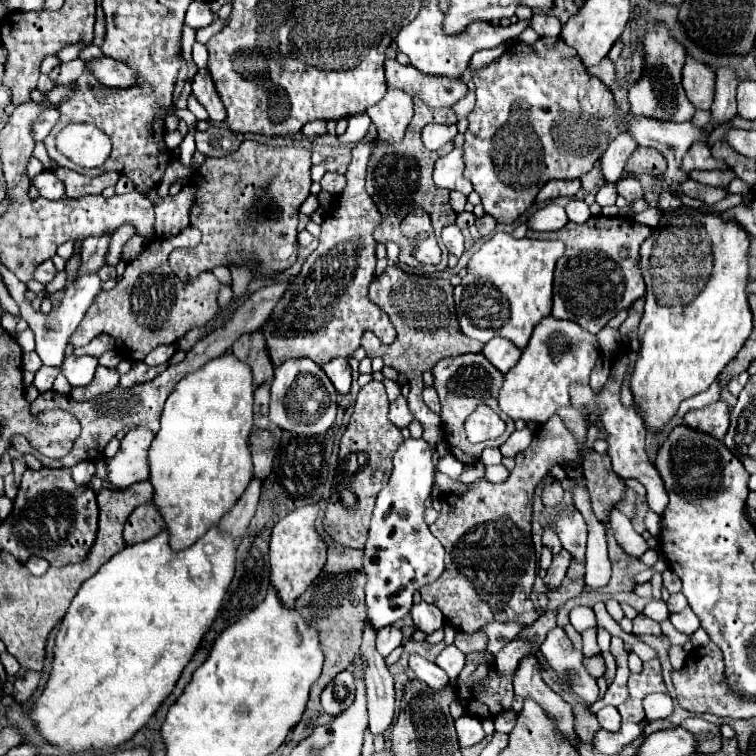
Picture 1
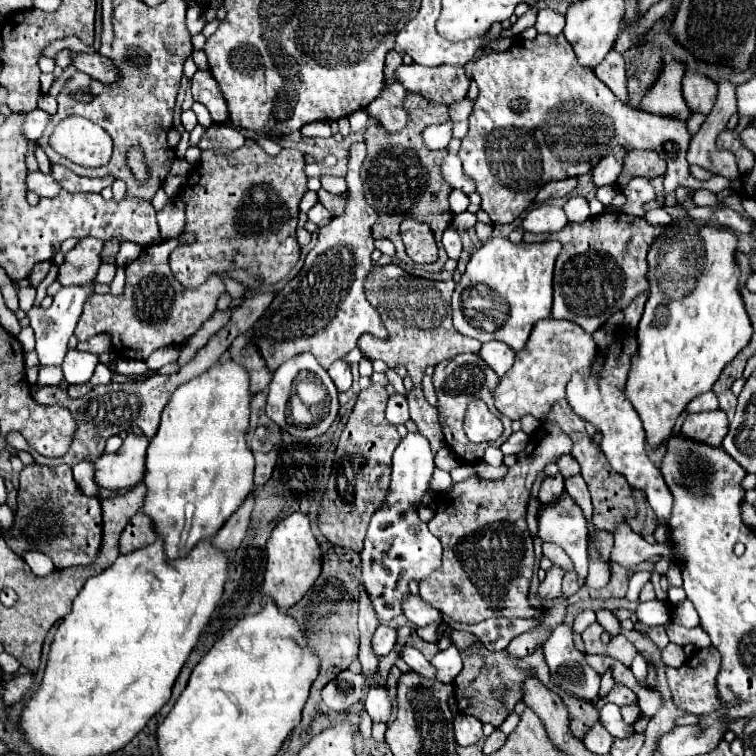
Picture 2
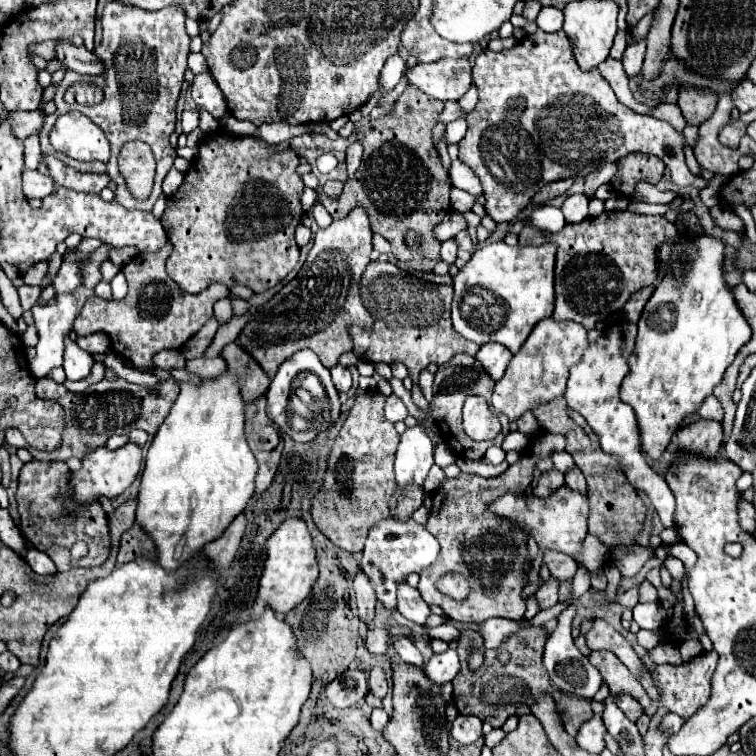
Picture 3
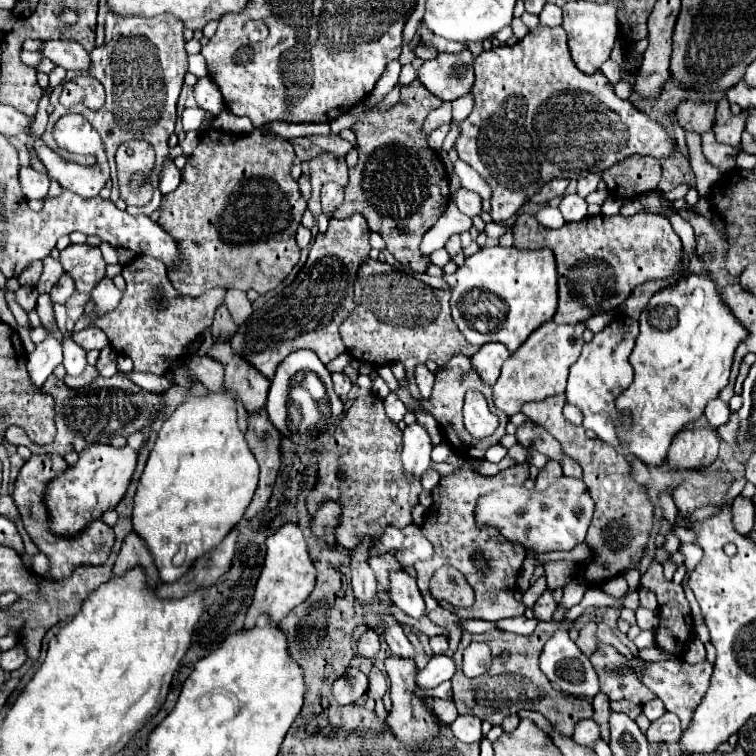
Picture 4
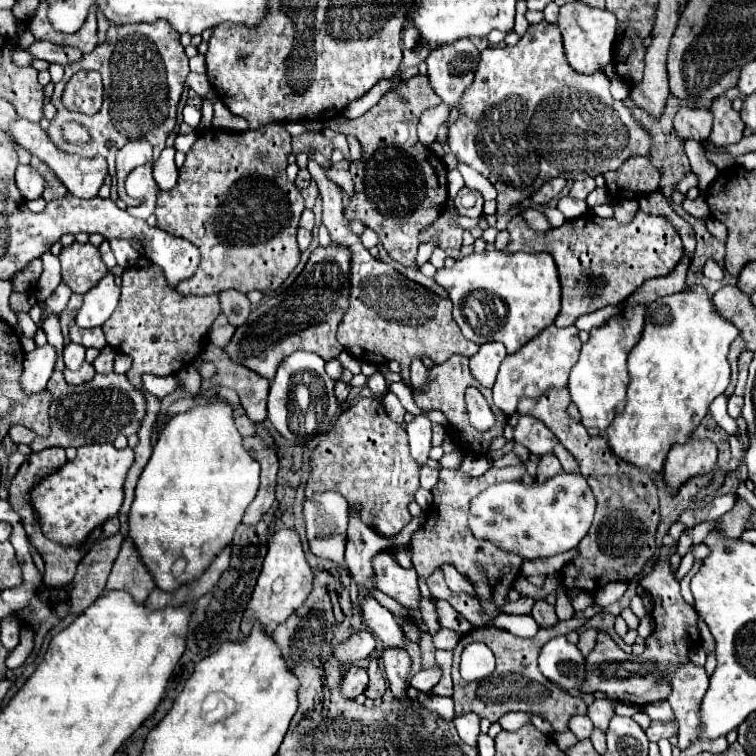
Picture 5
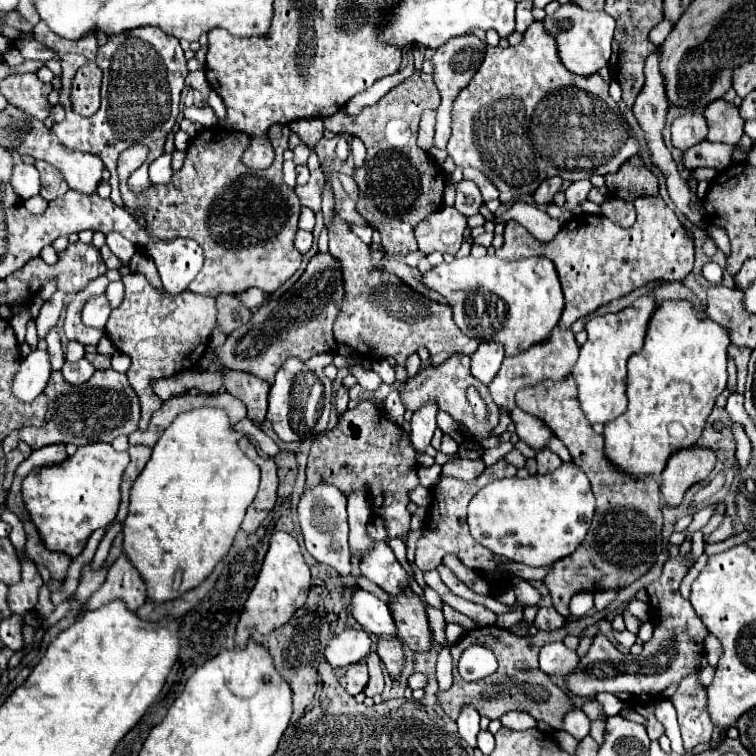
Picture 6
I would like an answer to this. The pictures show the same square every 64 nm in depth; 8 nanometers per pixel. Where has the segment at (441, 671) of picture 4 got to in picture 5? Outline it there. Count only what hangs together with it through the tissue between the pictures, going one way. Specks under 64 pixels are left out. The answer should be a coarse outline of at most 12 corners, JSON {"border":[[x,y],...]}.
{"border":[[440,668],[420,670],[410,686],[428,692],[440,680]]}

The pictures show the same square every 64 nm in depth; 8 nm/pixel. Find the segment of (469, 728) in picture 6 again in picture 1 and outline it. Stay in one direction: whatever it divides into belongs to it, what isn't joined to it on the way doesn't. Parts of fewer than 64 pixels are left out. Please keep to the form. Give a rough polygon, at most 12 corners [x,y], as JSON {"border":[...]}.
{"border":[[462,714],[456,720],[462,748],[484,738],[482,722]]}

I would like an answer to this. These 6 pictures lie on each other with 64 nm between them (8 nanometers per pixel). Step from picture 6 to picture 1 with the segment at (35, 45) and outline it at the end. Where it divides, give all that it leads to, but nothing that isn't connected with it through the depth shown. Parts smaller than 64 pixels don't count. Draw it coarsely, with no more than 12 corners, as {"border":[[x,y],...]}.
{"border":[[94,58],[86,68],[108,88],[132,86],[132,70],[112,58]]}

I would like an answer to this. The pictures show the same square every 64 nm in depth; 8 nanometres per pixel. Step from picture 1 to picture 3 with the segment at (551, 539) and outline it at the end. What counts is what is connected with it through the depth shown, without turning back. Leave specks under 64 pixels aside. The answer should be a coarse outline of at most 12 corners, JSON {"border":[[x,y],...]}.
{"border":[[556,550],[544,552],[544,564],[558,582],[574,578],[578,564]]}

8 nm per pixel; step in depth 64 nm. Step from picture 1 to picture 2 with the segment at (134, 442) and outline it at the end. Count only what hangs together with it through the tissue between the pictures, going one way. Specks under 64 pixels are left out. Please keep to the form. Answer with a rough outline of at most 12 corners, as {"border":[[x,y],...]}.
{"border":[[128,434],[118,452],[92,462],[96,486],[142,482],[148,442]]}

